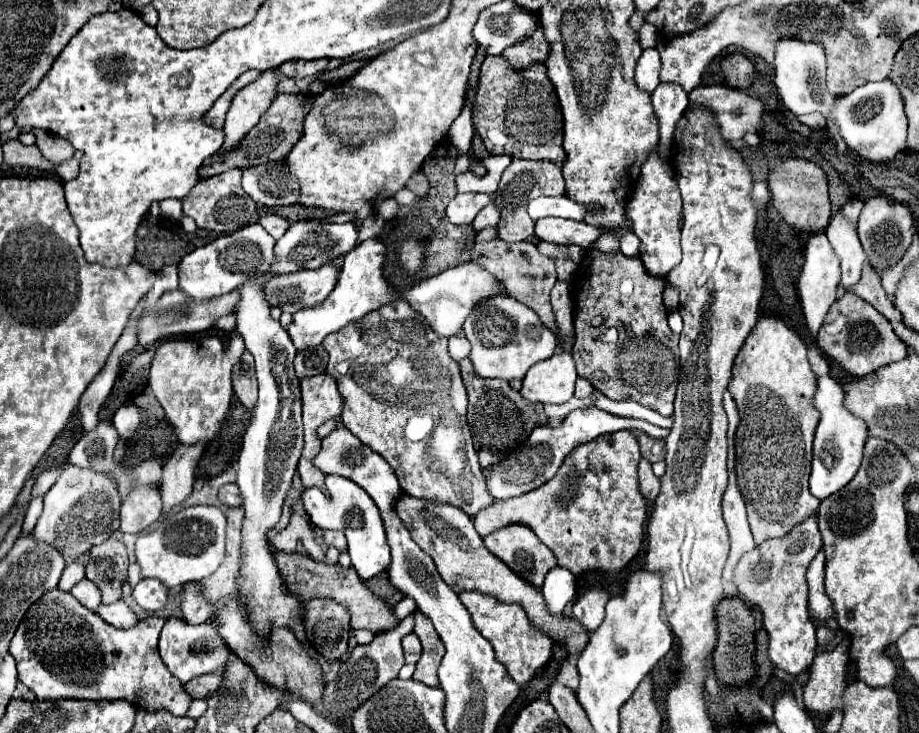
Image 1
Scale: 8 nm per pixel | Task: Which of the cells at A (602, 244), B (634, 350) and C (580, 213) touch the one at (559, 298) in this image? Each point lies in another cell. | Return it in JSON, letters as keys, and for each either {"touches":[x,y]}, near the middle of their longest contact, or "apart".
{"A":"apart","B":{"touches":[573,316]},"C":"apart"}

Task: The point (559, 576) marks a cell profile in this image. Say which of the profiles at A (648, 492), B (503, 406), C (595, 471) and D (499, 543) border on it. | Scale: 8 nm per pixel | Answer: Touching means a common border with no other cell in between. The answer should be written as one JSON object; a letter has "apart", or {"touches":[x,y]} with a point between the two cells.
{"A":"apart","B":"apart","C":{"touches":[568,570]},"D":{"touches":[545,577]}}

